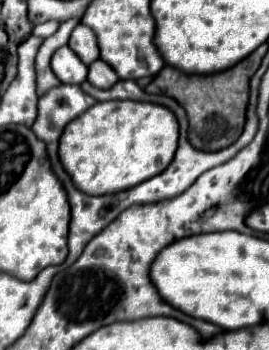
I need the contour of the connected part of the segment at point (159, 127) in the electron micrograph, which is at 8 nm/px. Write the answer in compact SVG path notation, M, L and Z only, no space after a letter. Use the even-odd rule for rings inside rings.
M100 101L70 121L60 139L60 161L76 187L90 195L118 193L162 173L178 149L178 119L158 103Z

